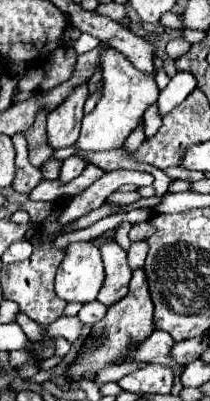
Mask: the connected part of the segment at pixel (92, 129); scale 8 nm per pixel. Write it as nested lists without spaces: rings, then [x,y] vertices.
[[[105,47],[101,51],[101,65],[103,65],[103,81],[105,81],[105,91],[97,107],[83,117],[81,125],[81,137],[77,141],[77,147],[83,151],[111,151],[123,147],[125,139],[129,133],[137,127],[137,119],[143,117],[145,109],[157,101],[159,89],[155,85],[153,75],[145,75],[137,71],[117,49]]]

